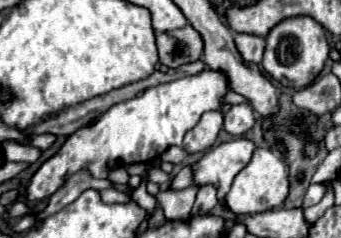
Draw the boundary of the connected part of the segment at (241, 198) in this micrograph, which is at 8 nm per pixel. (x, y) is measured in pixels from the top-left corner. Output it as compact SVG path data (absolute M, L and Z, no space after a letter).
M267 147L255 149L251 161L237 173L233 179L231 191L227 193L227 205L237 215L251 215L251 213L263 213L269 209L279 207L289 193L289 169L283 157Z

